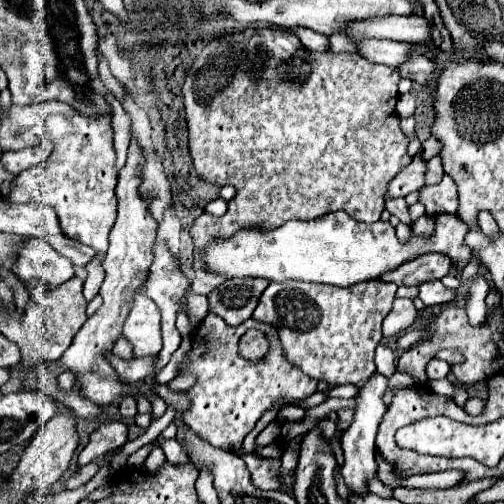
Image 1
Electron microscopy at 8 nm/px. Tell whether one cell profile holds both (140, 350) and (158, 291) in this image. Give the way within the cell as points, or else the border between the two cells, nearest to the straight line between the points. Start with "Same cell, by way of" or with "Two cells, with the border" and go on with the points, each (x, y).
Two cells, with the border (141, 293), (151, 298), (156, 303), (156, 306), (158, 306), (158, 310), (160, 310), (163, 348), (157, 357)

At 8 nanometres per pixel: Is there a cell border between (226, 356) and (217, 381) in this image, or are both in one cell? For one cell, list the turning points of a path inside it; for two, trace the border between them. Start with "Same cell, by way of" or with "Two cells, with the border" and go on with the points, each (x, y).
Same cell, by way of (220, 369)

